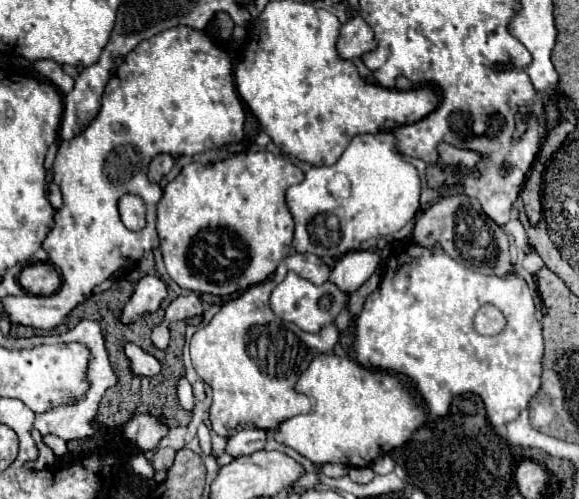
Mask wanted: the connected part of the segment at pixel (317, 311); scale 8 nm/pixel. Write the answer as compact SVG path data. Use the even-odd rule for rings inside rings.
M289 272L287 278L271 292L271 308L273 308L273 312L279 318L297 324L305 332L319 332L319 328L323 328L323 324L331 324L337 318L337 314L341 312L343 304L345 304L343 292L339 292L339 288L335 288L331 282L323 284L323 286L315 286L309 280L299 280L299 276L295 276L295 272ZM323 296L331 296L329 308L319 306L319 300Z

